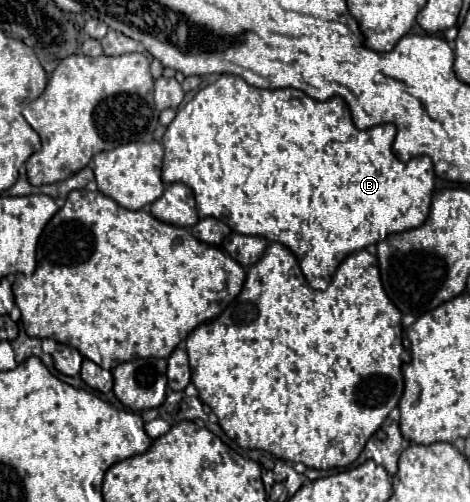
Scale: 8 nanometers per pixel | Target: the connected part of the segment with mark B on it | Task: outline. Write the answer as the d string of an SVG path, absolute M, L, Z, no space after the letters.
M222 74L214 84L202 88L186 106L182 106L178 110L176 118L172 120L172 124L166 128L166 134L162 138L162 146L164 146L162 182L166 182L166 184L182 182L182 184L190 186L194 190L196 208L198 208L198 216L200 218L206 218L206 216L222 218L222 222L226 222L238 234L254 234L254 236L266 238L268 242L284 244L298 258L300 268L302 268L308 284L314 290L326 290L326 286L332 280L338 264L348 254L358 252L358 250L362 250L362 248L366 248L370 244L376 244L376 242L384 240L390 234L418 228L426 220L426 216L428 216L432 188L434 188L434 166L432 166L432 160L428 156L422 156L422 158L412 158L410 162L400 162L394 156L394 152L392 152L394 136L396 136L396 128L392 124L376 126L376 132L372 132L372 130L358 130L352 124L350 110L348 110L346 102L340 96L334 96L334 98L328 98L328 100L320 102L320 100L308 98L302 90L292 90L292 88L260 90L260 88L254 88L254 86L246 84L240 76Z

